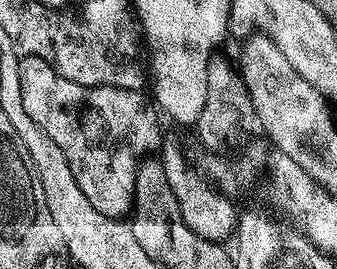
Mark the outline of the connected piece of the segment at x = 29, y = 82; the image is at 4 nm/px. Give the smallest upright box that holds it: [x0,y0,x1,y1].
[19,56,163,218]

